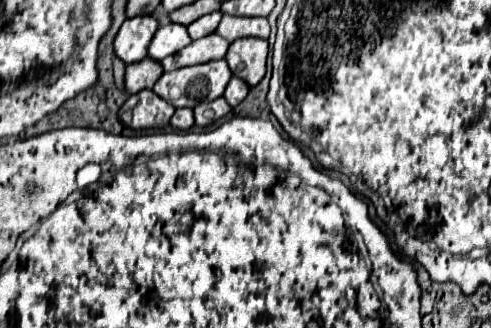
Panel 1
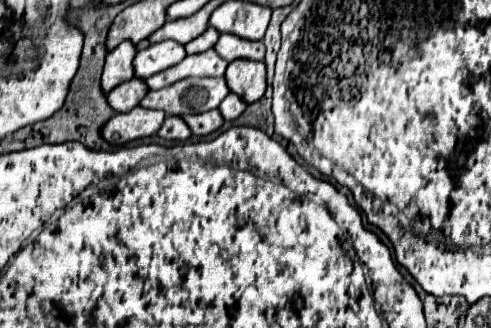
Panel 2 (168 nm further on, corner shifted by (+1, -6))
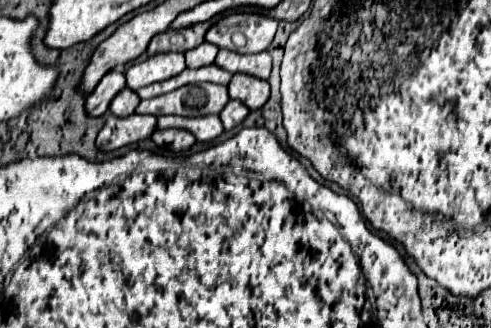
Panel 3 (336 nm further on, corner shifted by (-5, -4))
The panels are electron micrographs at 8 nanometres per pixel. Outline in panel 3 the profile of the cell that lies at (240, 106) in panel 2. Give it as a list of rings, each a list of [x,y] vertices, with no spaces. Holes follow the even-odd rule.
[[[230,100],[226,106],[224,106],[224,110],[220,112],[220,120],[222,120],[222,124],[224,124],[224,130],[232,130],[234,126],[238,126],[246,116],[248,116],[248,108],[242,104],[242,102],[238,102],[238,100]]]

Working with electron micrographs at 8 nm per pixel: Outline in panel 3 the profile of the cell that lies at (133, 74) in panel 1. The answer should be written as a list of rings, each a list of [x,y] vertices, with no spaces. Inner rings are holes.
[[[124,88],[124,90],[120,90],[120,92],[114,96],[114,100],[110,102],[110,112],[112,112],[114,116],[118,116],[118,118],[126,118],[126,116],[134,114],[134,110],[136,110],[138,104],[140,104],[138,94],[132,92],[132,90],[128,90],[128,88]]]

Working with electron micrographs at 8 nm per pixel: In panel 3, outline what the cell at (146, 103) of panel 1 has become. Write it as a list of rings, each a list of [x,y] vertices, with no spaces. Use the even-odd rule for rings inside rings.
[[[106,114],[106,124],[98,132],[96,146],[102,152],[112,152],[122,146],[146,140],[156,130],[156,118],[154,116],[140,116],[132,114],[128,118],[116,118]]]

